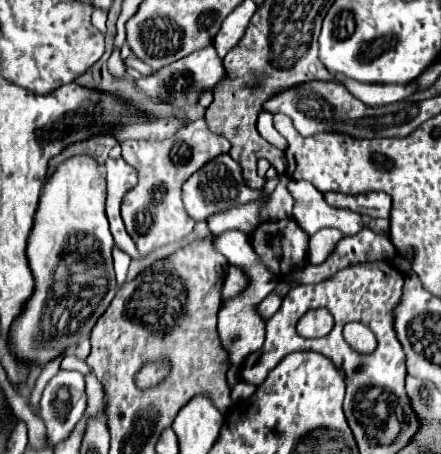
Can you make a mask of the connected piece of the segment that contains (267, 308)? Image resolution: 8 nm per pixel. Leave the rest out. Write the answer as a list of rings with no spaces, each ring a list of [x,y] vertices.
[[[269,295],[269,297],[265,297],[265,301],[259,305],[259,313],[265,317],[265,319],[269,319],[271,315],[275,315],[275,311],[281,307],[281,303],[283,303],[283,297],[279,295],[279,299],[275,297],[275,295]]]

